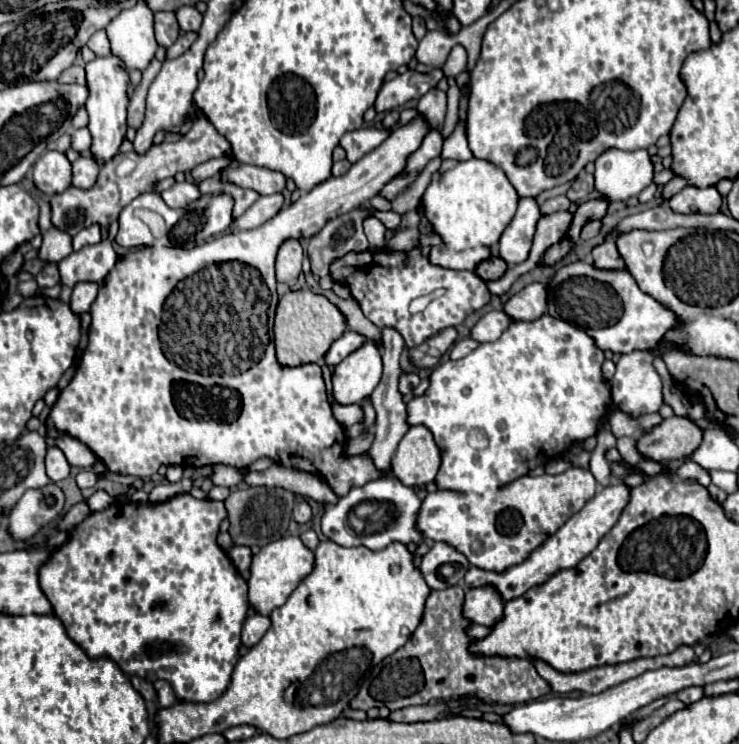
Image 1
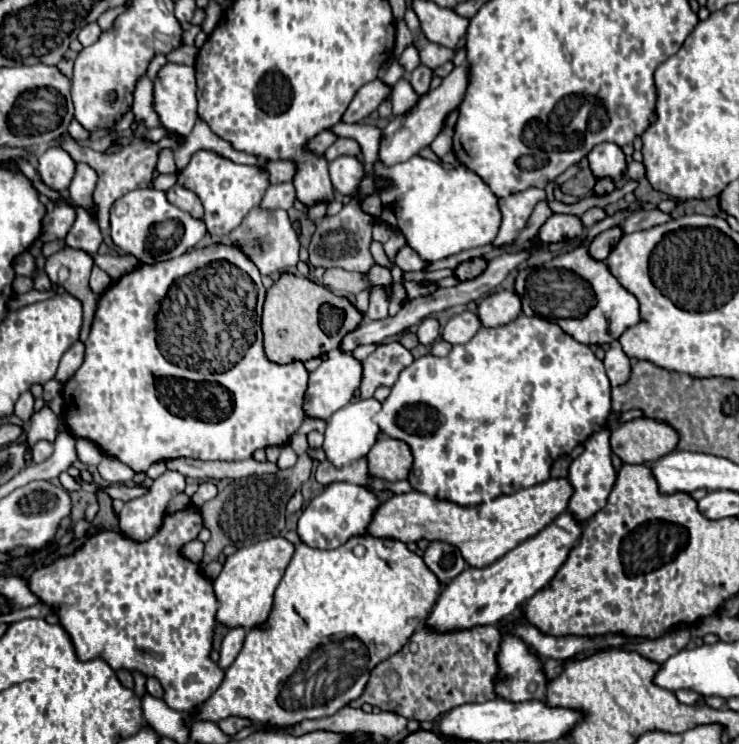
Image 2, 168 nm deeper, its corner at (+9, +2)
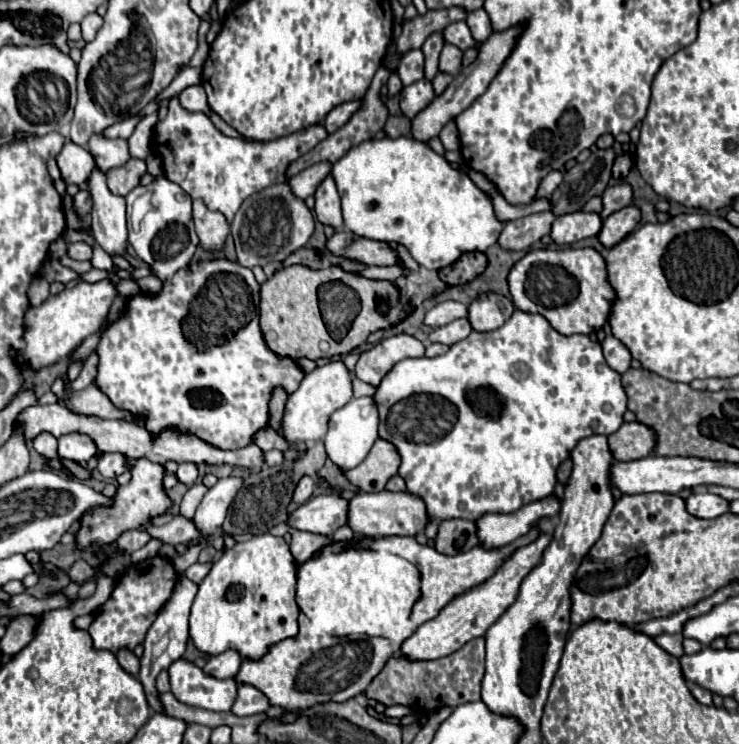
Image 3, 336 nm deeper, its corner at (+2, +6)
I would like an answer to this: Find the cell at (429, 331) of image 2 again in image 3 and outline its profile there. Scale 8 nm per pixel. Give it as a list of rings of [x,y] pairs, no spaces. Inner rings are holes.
[[[443,301],[443,303],[437,303],[433,309],[427,311],[425,315],[425,325],[429,327],[443,327],[455,319],[463,319],[467,317],[467,307],[459,301]]]

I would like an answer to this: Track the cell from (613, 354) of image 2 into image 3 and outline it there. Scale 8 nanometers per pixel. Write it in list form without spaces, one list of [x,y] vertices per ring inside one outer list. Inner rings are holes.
[[[607,335],[603,341],[601,341],[601,347],[603,347],[603,355],[605,355],[605,361],[607,365],[617,371],[617,373],[623,373],[629,369],[631,365],[631,353],[627,351],[627,347],[615,339],[613,335]]]

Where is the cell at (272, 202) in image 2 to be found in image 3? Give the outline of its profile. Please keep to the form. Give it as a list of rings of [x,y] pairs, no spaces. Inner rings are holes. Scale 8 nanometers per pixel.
[[[321,161],[315,163],[307,169],[303,169],[299,175],[295,175],[293,179],[289,179],[293,193],[299,199],[307,199],[309,195],[315,193],[315,189],[321,185],[321,181],[331,173],[331,163],[329,161]]]

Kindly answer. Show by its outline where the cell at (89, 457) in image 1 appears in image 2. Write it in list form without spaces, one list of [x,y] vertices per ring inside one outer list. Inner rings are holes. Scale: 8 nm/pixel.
[[[76,439],[76,455],[86,465],[98,465],[104,457],[104,453],[88,439]]]

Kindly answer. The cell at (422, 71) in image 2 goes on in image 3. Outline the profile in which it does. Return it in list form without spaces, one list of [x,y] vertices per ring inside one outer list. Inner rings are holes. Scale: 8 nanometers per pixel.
[[[441,33],[429,35],[427,41],[421,45],[421,51],[425,55],[425,79],[429,79],[429,81],[439,73],[437,65],[439,65],[439,53],[441,53],[443,45],[445,45],[445,41],[443,41]]]

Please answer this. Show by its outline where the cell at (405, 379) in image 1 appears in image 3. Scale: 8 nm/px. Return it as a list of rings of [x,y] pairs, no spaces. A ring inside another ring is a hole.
[[[395,335],[379,341],[369,351],[361,353],[355,365],[355,375],[369,385],[379,385],[379,379],[383,379],[383,375],[391,371],[395,363],[407,357],[423,357],[423,353],[425,347],[415,337]]]

